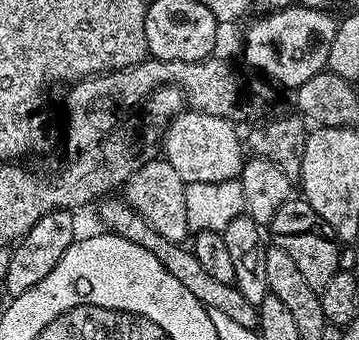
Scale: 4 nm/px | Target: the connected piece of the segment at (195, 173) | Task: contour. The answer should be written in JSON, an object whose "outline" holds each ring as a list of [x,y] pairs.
{"outline":[[[186,110],[168,124],[164,132],[162,156],[170,162],[170,166],[174,166],[174,170],[178,170],[178,178],[182,178],[185,185],[226,182],[239,177],[246,159],[246,148],[232,122],[226,116]]]}

